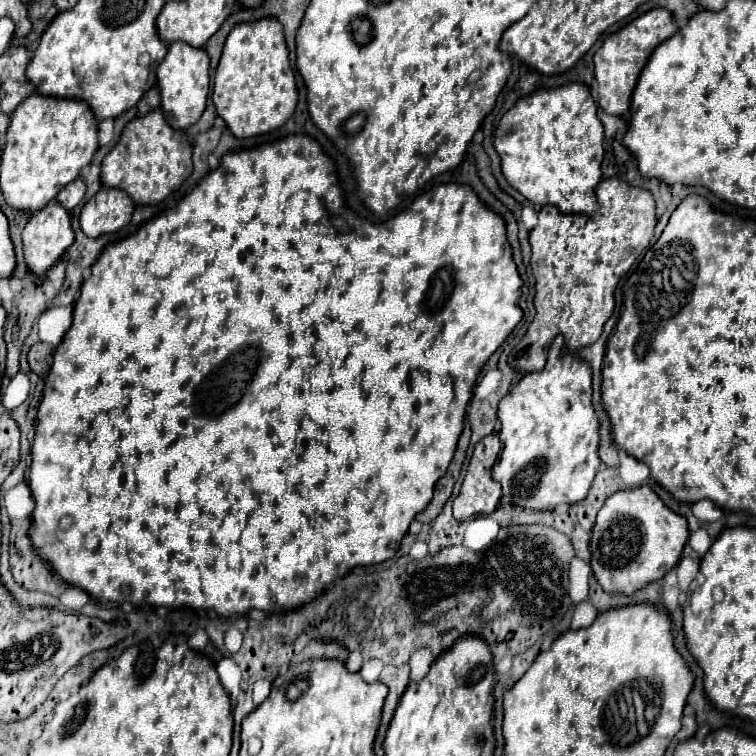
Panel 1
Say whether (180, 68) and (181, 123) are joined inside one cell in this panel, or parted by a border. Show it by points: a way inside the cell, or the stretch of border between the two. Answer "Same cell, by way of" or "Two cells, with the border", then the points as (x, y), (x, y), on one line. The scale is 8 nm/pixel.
Same cell, by way of (185, 94)

